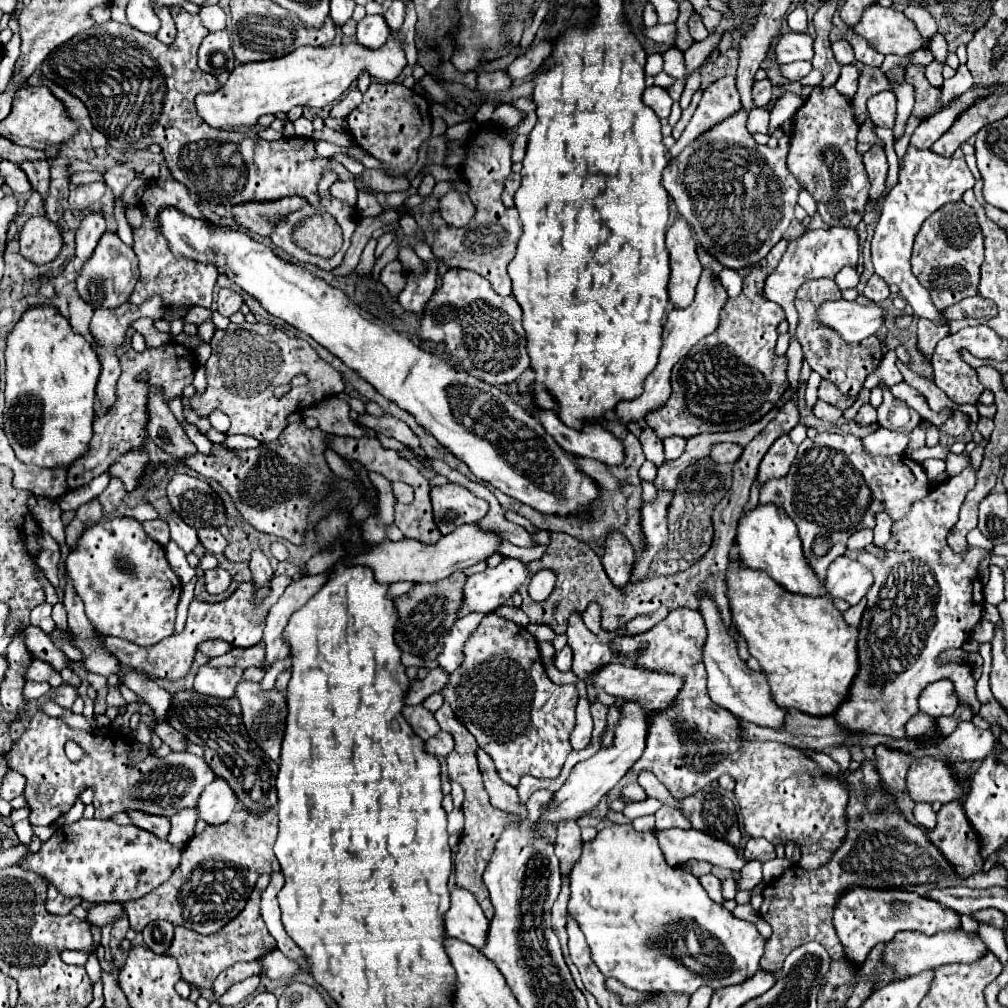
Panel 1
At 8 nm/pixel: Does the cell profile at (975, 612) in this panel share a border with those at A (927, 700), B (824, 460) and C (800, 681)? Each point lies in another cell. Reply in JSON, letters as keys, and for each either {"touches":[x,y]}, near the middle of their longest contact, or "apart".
{"A":{"touches":[955,690]},"B":{"touches":[912,504]},"C":{"touches":[857,672]}}

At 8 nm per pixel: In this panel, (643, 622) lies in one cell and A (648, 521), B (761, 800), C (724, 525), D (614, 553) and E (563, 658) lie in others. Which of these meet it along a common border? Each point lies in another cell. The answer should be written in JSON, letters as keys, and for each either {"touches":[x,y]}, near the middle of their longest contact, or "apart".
{"A":"apart","B":{"touches":[651,628]},"C":{"touches":[648,613]},"D":"apart","E":"apart"}

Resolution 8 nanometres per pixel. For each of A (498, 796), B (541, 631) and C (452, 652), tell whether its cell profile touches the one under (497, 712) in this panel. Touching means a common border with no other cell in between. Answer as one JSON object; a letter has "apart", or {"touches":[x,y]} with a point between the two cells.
{"A":{"touches":[495,769]},"B":{"touches":[532,634]},"C":{"touches":[465,642]}}

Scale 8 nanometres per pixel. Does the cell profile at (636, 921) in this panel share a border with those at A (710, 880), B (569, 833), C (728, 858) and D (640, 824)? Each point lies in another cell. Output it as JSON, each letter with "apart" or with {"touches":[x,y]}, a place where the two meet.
{"A":{"touches":[706,892]},"B":{"touches":[577,860]},"C":{"touches":[660,848]},"D":{"touches":[640,831]}}

